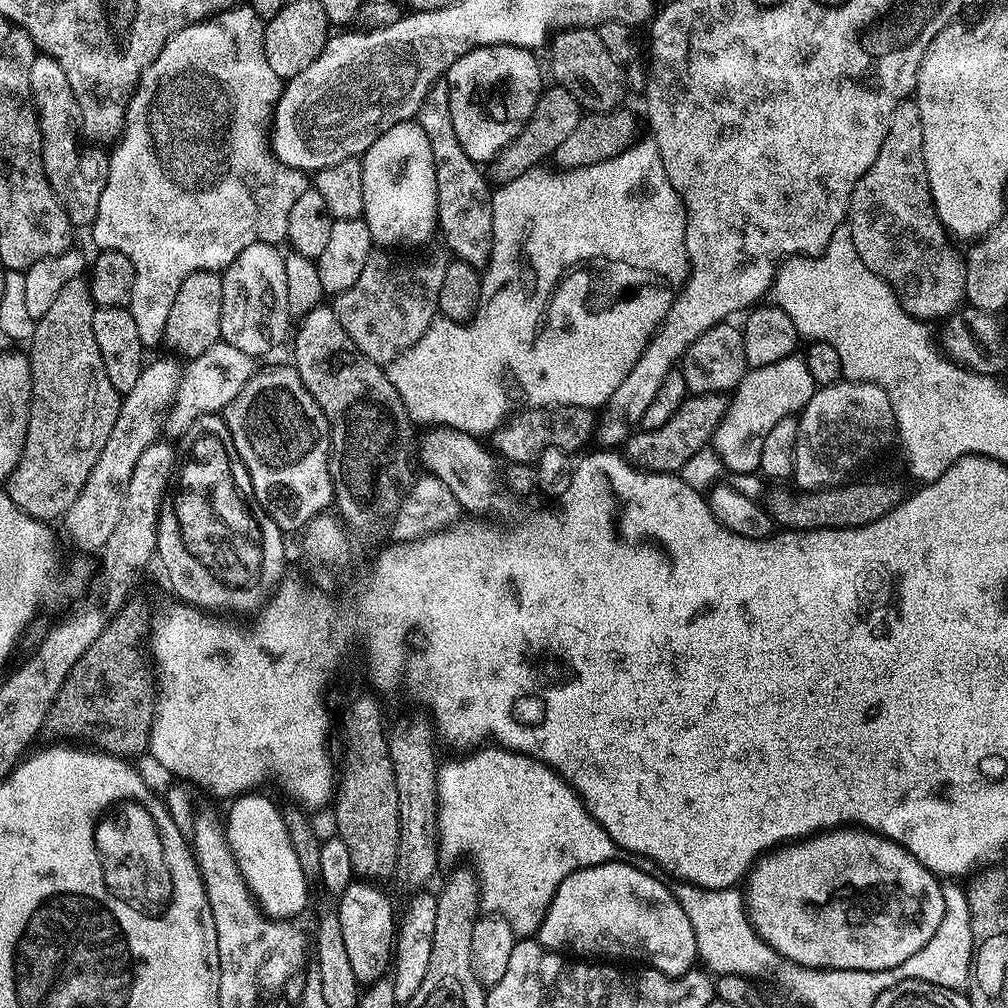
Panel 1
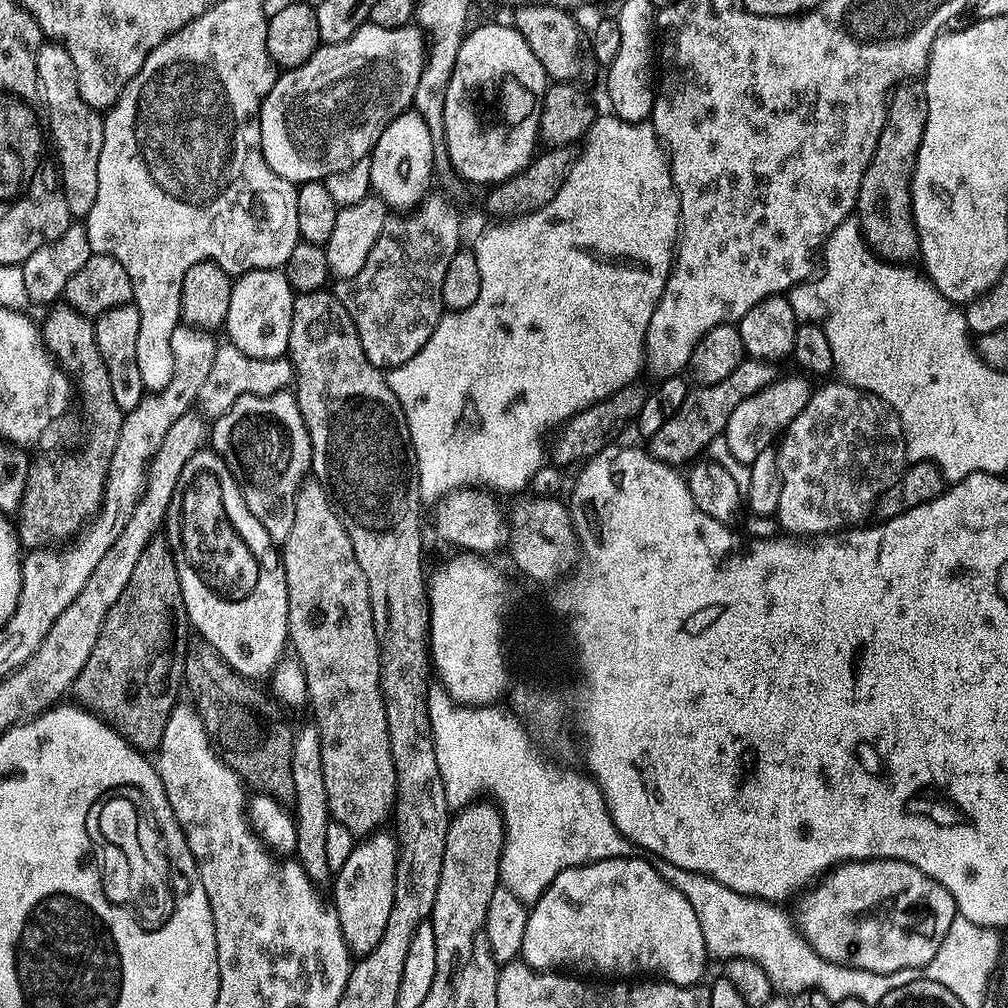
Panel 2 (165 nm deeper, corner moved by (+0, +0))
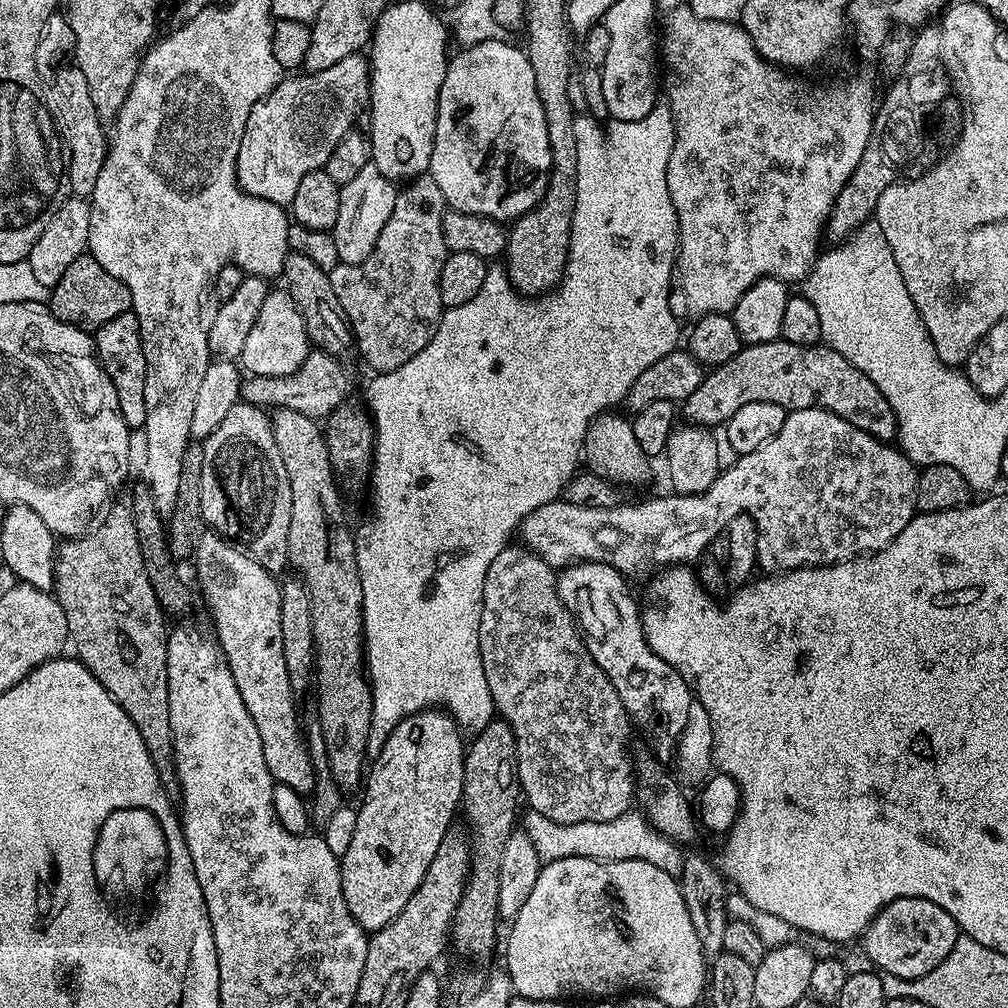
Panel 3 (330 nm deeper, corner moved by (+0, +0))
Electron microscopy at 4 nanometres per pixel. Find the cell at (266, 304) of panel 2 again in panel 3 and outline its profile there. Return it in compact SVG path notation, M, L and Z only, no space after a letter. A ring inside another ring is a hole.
M286 290L269 291L262 310L254 322L254 330L246 338L238 360L248 376L289 376L294 374L306 362L310 351L310 341L306 334L306 322L294 306L294 298Z

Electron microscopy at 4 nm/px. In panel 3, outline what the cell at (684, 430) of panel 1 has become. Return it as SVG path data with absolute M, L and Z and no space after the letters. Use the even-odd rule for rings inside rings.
M779 339L765 344L749 344L741 347L739 354L730 358L730 362L711 369L698 386L698 390L694 390L690 398L682 401L682 416L689 424L698 424L711 430L720 424L727 424L731 416L738 414L738 410L746 406L746 402L774 402L788 412L807 408L830 410L846 418L846 422L858 426L860 430L866 430L874 438L885 442L897 439L894 410L890 410L890 402L886 402L882 390L878 390L878 386L874 386L874 382L870 382L870 378L866 378L866 374L862 374L858 366L854 366L842 354L838 354L823 343L794 346L794 342Z

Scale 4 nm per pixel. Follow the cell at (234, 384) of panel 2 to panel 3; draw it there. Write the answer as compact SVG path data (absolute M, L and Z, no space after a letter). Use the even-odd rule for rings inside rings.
M309 351L306 362L289 376L248 376L242 384L242 400L246 404L269 406L273 409L298 410L313 418L327 418L345 403L352 388L352 376L344 369L345 361L329 352Z

